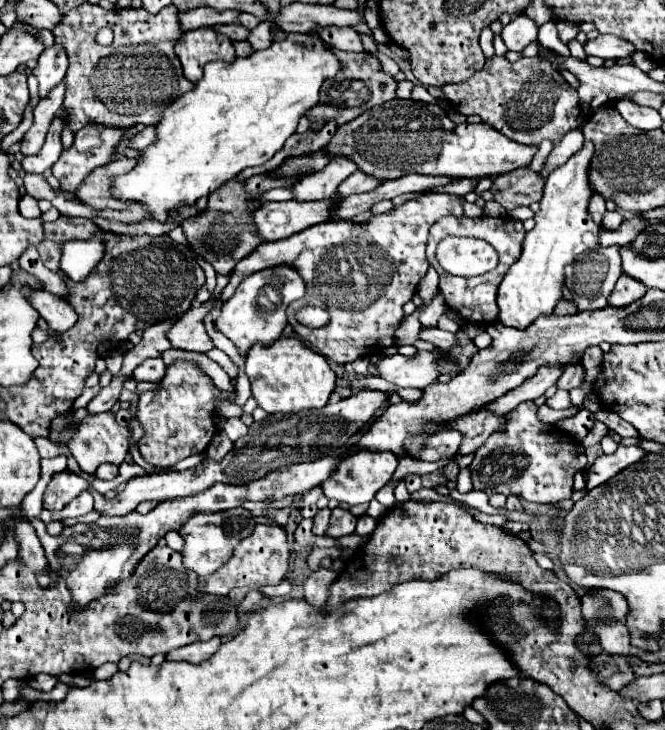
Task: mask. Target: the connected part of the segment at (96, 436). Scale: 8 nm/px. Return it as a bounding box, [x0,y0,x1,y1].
[66,411,130,473]

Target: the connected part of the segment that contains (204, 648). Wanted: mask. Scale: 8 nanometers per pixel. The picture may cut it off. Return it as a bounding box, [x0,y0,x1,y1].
[166,637,222,663]

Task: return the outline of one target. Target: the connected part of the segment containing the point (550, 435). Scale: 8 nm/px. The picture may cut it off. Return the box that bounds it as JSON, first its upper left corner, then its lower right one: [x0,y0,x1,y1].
[470,403,586,503]

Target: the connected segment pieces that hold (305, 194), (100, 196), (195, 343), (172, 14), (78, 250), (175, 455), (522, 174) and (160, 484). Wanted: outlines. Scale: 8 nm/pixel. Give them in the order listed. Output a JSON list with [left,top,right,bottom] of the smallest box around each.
[[294,155,356,201],[74,157,136,209],[168,301,214,353],[22,3,194,173],[60,237,104,281],[138,361,228,467],[490,169,544,213],[88,461,224,515]]

